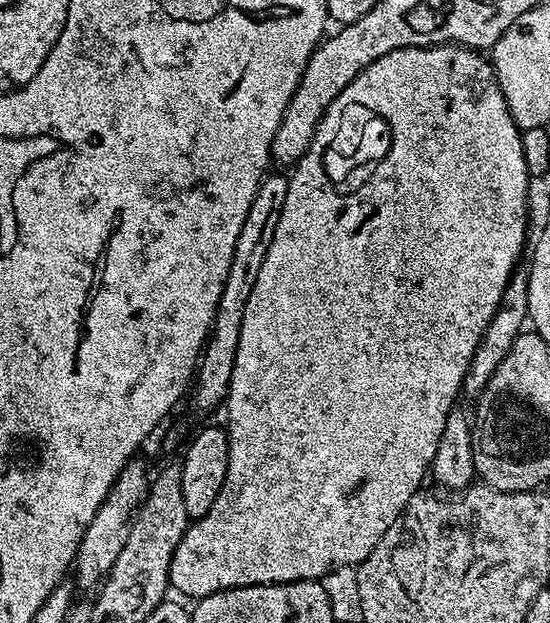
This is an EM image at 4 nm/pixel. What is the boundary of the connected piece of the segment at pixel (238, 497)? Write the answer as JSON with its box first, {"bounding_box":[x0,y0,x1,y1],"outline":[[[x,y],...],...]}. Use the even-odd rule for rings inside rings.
{"bounding_box":[168,43,530,598],"outline":[[[451,43],[447,45],[407,45],[374,59],[374,63],[370,63],[370,67],[366,67],[336,96],[334,103],[330,103],[330,107],[324,112],[320,126],[316,129],[316,137],[304,152],[303,159],[297,161],[291,170],[290,184],[286,191],[286,203],[282,205],[282,215],[278,215],[278,227],[274,227],[274,240],[270,242],[268,257],[263,261],[261,270],[258,271],[254,291],[250,291],[250,299],[246,299],[246,311],[242,315],[242,331],[238,335],[238,351],[234,355],[234,371],[230,375],[230,387],[226,398],[226,409],[228,405],[226,428],[230,447],[226,479],[222,483],[222,491],[218,491],[218,495],[214,499],[214,507],[210,507],[210,511],[206,511],[204,517],[195,518],[189,524],[184,538],[172,553],[168,583],[173,590],[177,589],[178,592],[185,593],[188,597],[202,598],[220,593],[224,589],[237,589],[243,585],[281,585],[287,581],[322,579],[332,569],[347,565],[353,567],[360,565],[368,558],[370,551],[374,551],[374,547],[378,547],[382,535],[386,535],[386,531],[390,531],[393,523],[400,518],[400,513],[406,507],[406,503],[410,503],[410,499],[415,493],[421,492],[423,485],[420,484],[423,483],[424,477],[426,481],[429,476],[432,460],[438,451],[438,439],[442,439],[442,431],[446,427],[446,415],[450,415],[450,411],[457,404],[456,396],[459,398],[464,388],[464,376],[470,359],[474,359],[474,347],[478,347],[480,337],[486,331],[490,319],[494,319],[494,311],[498,311],[506,283],[513,273],[517,272],[516,260],[519,259],[520,251],[524,247],[524,224],[528,221],[528,181],[530,182],[530,174],[526,167],[526,155],[522,155],[522,130],[514,123],[506,99],[500,90],[500,84],[496,81],[496,73],[492,70],[492,62],[483,52],[470,49],[467,45]],[[384,136],[388,136],[388,145],[380,138]],[[359,169],[364,169],[364,174],[354,178],[353,181],[332,181],[332,177],[340,177],[343,173],[356,173]]]}

